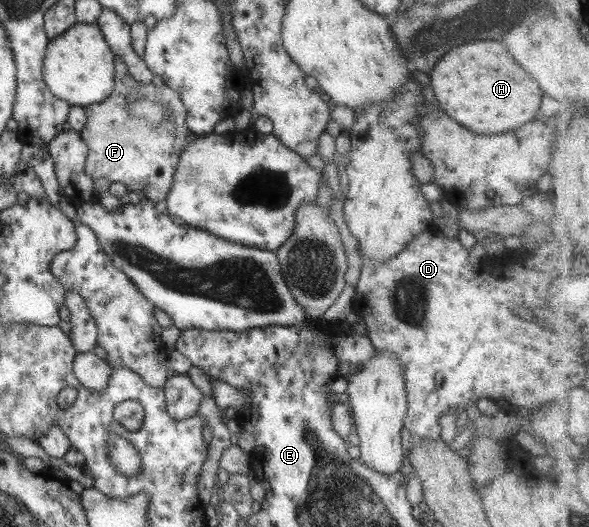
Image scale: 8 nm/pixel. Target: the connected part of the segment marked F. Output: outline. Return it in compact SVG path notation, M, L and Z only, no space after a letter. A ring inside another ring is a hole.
M114 56L114 87L105 100L82 107L86 114L85 126L78 132L85 142L88 153L84 171L95 181L105 177L110 182L120 182L126 190L135 192L144 199L154 203L164 200L169 190L173 171L178 161L178 152L186 143L186 136L191 133L185 126L185 107L177 92L167 88L154 86L151 82L137 82L128 72L123 59Z

